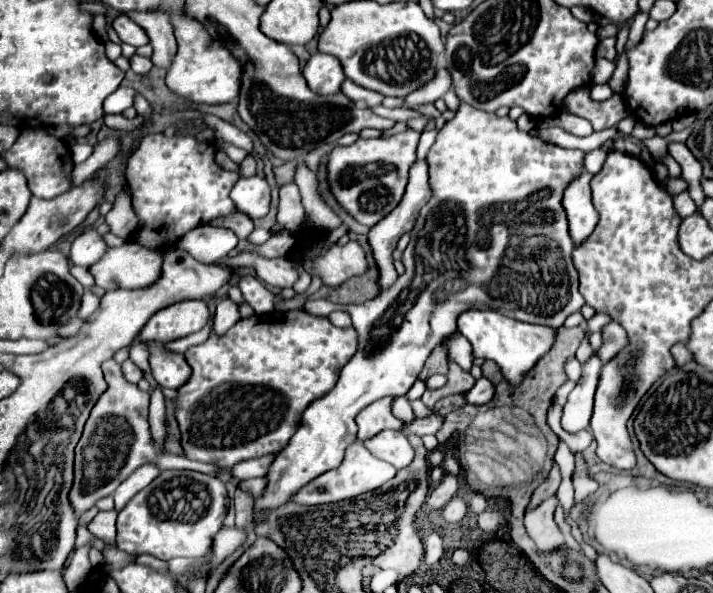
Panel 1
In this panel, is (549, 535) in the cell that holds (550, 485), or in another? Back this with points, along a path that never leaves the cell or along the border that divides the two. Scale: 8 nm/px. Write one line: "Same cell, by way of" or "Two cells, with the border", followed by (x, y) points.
Two cells, with the border (527, 510), (534, 509), (536, 506), (538, 506), (538, 504), (541, 504), (544, 500), (546, 500), (546, 498), (556, 495)

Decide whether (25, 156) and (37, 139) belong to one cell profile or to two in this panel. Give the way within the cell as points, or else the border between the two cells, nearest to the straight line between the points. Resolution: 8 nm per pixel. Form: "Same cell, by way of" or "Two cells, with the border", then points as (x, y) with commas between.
Same cell, by way of (31, 153)

